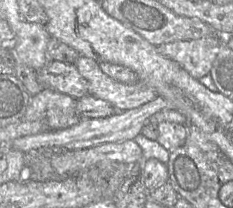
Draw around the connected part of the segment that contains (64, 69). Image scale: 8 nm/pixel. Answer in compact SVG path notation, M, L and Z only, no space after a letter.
M50 60L46 66L36 71L36 76L44 89L52 89L75 99L89 94L87 81L74 64Z

